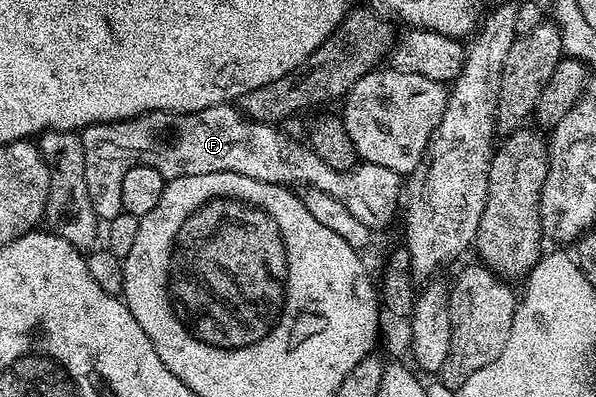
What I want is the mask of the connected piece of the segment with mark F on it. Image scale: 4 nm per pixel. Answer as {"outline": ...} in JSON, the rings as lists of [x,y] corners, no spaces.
{"outline":[[[231,104],[210,106],[192,114],[149,110],[146,114],[120,122],[84,126],[81,137],[81,176],[89,188],[93,212],[103,224],[123,213],[121,180],[125,180],[125,172],[134,166],[157,168],[157,172],[168,180],[178,180],[181,176],[237,172],[256,182],[276,182],[278,186],[290,187],[295,184],[291,182],[304,182],[304,187],[325,192],[345,204],[345,208],[373,232],[389,225],[398,210],[400,213],[401,195],[405,190],[401,175],[389,168],[381,168],[381,164],[363,162],[354,168],[334,170],[325,164],[321,156],[317,156],[310,145],[302,146],[278,125],[254,122]]]}

